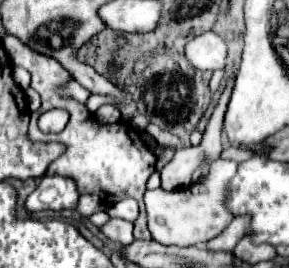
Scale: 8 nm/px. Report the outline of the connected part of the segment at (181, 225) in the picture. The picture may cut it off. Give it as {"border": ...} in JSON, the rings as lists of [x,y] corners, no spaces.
{"border":[[[218,158],[212,164],[210,176],[204,182],[196,182],[188,188],[180,188],[172,192],[166,192],[162,188],[146,190],[144,204],[146,204],[146,216],[148,216],[148,230],[152,238],[158,240],[160,244],[198,246],[218,236],[232,222],[232,216],[222,206],[222,200],[226,194],[226,186],[232,180],[236,168],[238,168],[236,160]]]}

